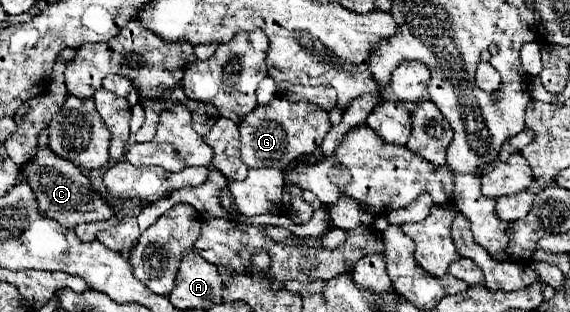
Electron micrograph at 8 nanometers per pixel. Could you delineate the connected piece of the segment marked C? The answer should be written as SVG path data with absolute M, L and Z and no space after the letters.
M37 145L35 149L35 157L31 157L27 163L21 165L23 177L25 181L31 185L37 203L39 203L39 211L51 219L55 219L61 227L77 227L81 223L89 223L89 221L103 221L113 217L113 209L93 191L89 179L75 169L75 165L71 165L71 161L57 157L57 153L53 153L47 145Z

